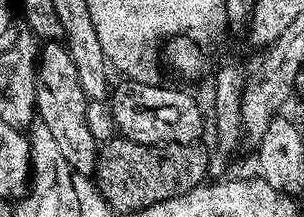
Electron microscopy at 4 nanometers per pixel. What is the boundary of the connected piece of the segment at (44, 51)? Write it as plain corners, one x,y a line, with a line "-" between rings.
59,41
46,42
40,48
36,83
36,114
40,121
49,127
65,159
69,159
72,170
79,175
91,175
95,172
95,163
99,160
100,146
86,126
86,107
89,99
77,79
77,67
69,55
66,46

